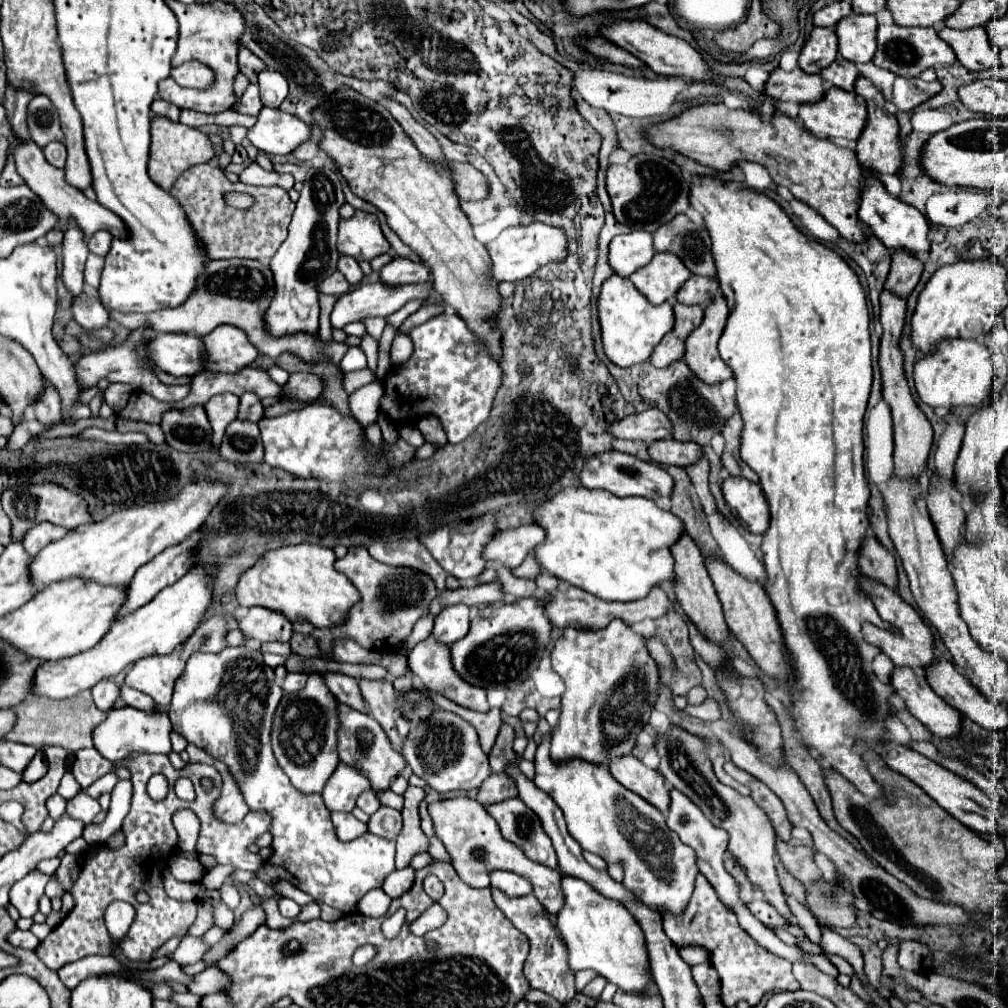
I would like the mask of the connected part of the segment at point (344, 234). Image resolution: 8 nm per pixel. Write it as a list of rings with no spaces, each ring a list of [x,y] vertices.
[[[356,209],[350,219],[340,217],[338,225],[338,253],[354,257],[356,261],[372,261],[374,257],[388,253],[390,243],[386,241],[380,221],[374,213]]]

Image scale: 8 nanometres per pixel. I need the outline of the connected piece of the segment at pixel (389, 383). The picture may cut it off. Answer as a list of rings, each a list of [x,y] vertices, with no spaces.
[[[442,313],[426,321],[424,325],[410,331],[410,339],[414,343],[414,355],[408,363],[400,367],[392,367],[392,371],[384,379],[384,397],[380,401],[380,409],[394,423],[416,423],[420,415],[434,415],[440,419],[446,429],[448,443],[460,443],[474,433],[478,425],[482,425],[490,417],[492,401],[502,385],[502,363],[488,353],[484,343],[468,329],[466,321],[456,313]]]

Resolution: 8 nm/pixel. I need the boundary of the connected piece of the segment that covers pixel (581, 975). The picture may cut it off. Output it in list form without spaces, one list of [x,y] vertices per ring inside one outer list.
[[[584,970],[579,971],[575,974],[575,989],[577,993],[581,993],[584,987],[587,983],[590,982],[590,980],[593,980],[595,977],[597,977],[599,974],[597,974],[594,971],[590,970]]]

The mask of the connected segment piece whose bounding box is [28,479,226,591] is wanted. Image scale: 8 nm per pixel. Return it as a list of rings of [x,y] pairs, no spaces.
[[[198,479],[188,483],[174,499],[166,503],[148,503],[142,507],[122,509],[108,515],[104,521],[80,525],[60,541],[46,545],[30,561],[30,581],[38,591],[68,577],[80,577],[84,581],[96,581],[100,585],[126,587],[140,565],[148,563],[164,549],[178,545],[186,537],[190,537],[190,533],[194,533],[204,523],[212,505],[216,505],[224,497],[224,493],[224,485]]]

